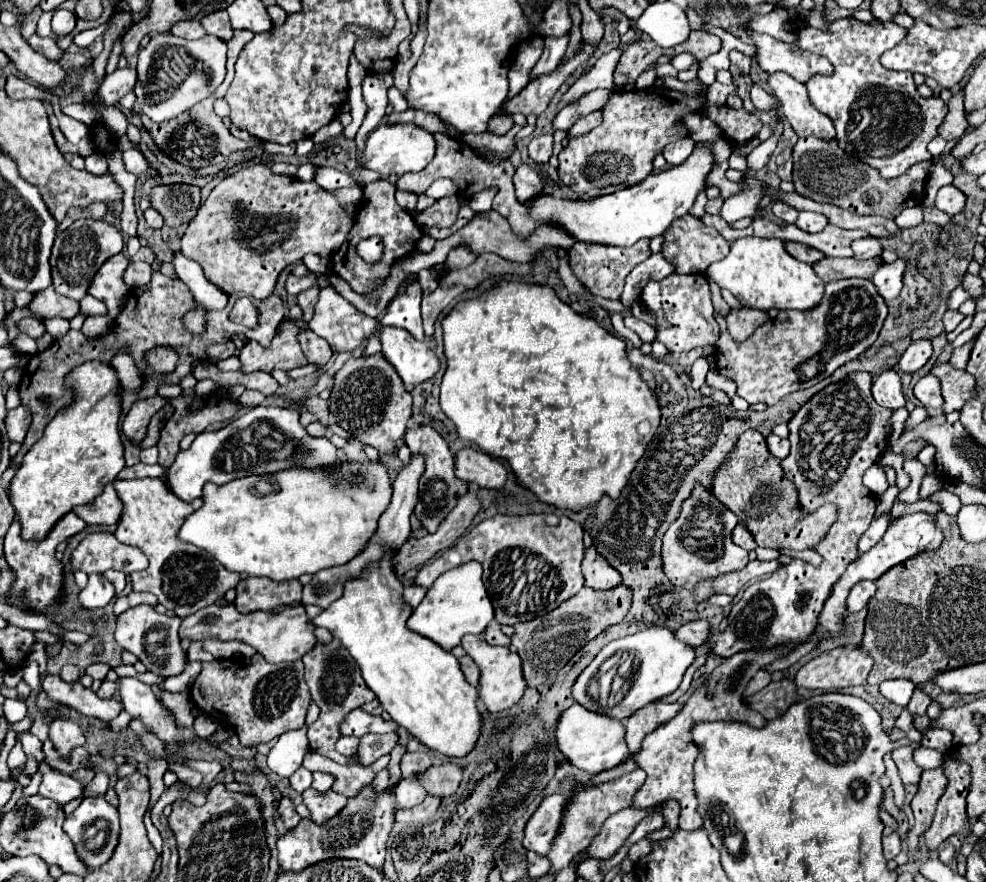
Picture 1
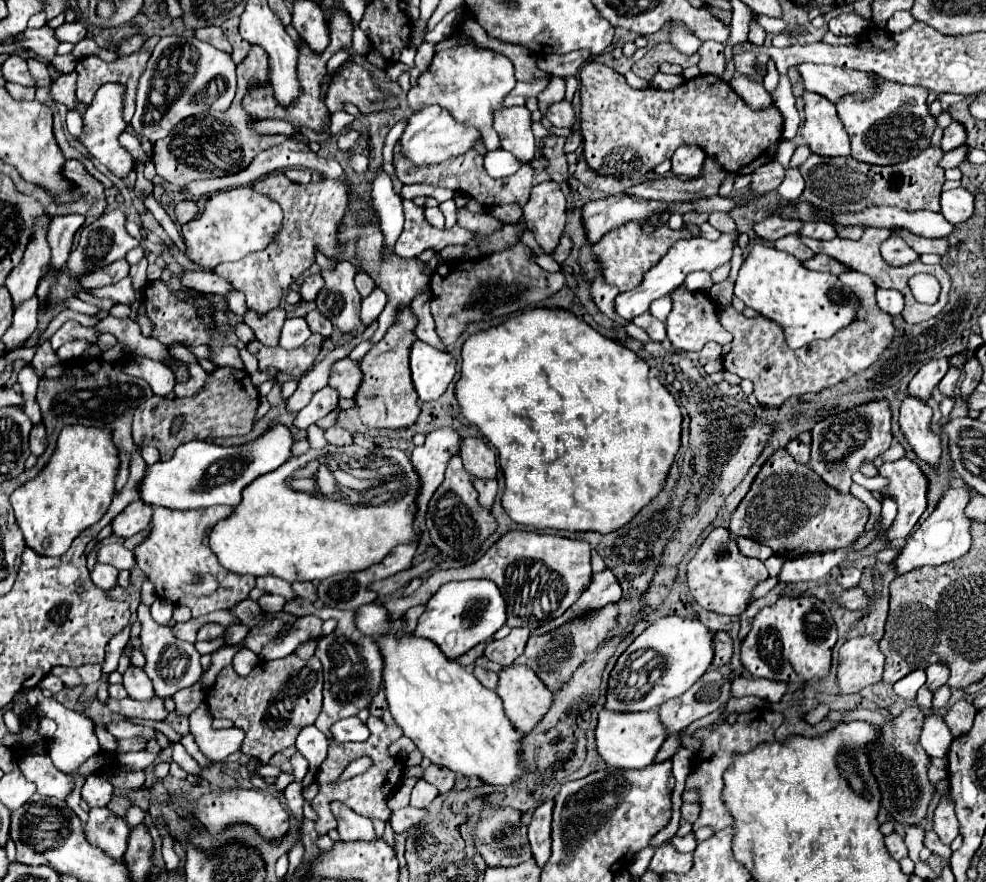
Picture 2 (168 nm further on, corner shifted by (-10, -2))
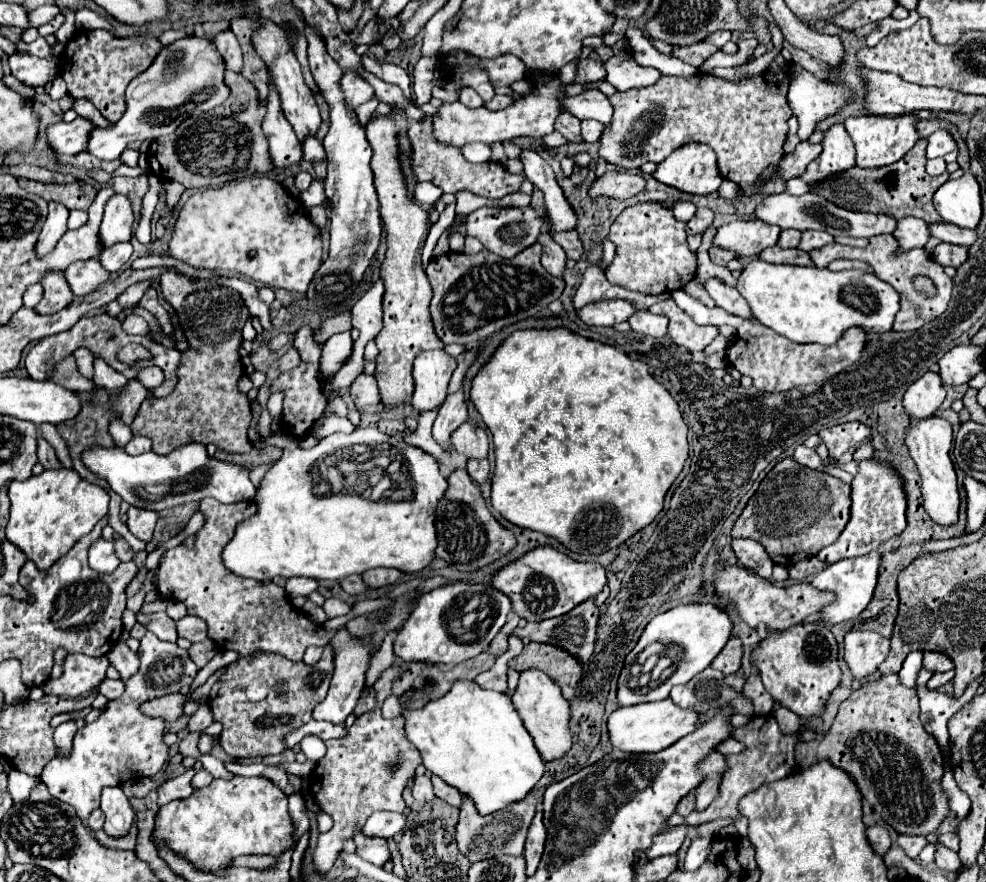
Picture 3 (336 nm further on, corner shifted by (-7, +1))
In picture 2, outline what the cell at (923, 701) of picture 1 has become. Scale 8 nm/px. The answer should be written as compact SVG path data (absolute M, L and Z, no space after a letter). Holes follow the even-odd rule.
M933 663L931 667L925 669L925 673L927 673L927 685L929 685L931 691L941 687L949 679L949 671L947 671L945 663Z

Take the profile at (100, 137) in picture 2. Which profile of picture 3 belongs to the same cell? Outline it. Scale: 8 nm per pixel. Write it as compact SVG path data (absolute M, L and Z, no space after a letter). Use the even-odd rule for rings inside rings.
M76 118L74 122L58 122L48 128L48 142L58 154L78 154L88 148L88 140L96 124L88 118Z

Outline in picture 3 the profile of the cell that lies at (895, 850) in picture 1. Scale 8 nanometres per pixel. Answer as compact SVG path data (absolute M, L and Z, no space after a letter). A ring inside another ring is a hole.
M870 826L866 830L866 836L868 836L874 852L880 854L880 856L886 856L888 850L892 848L892 838L890 838L890 834L884 826Z

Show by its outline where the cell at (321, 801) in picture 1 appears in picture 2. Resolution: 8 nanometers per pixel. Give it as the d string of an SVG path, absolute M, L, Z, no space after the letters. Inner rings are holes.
M333 803L331 809L333 809L333 815L337 817L337 823L339 823L337 831L339 831L343 841L371 841L371 839L377 839L371 819L351 811L343 803Z

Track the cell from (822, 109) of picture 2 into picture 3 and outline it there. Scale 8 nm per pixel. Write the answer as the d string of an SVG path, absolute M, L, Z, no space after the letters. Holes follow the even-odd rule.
M834 124L828 130L824 130L824 138L820 144L820 156L808 164L806 174L802 176L806 184L816 184L830 174L854 166L854 144L842 124Z

